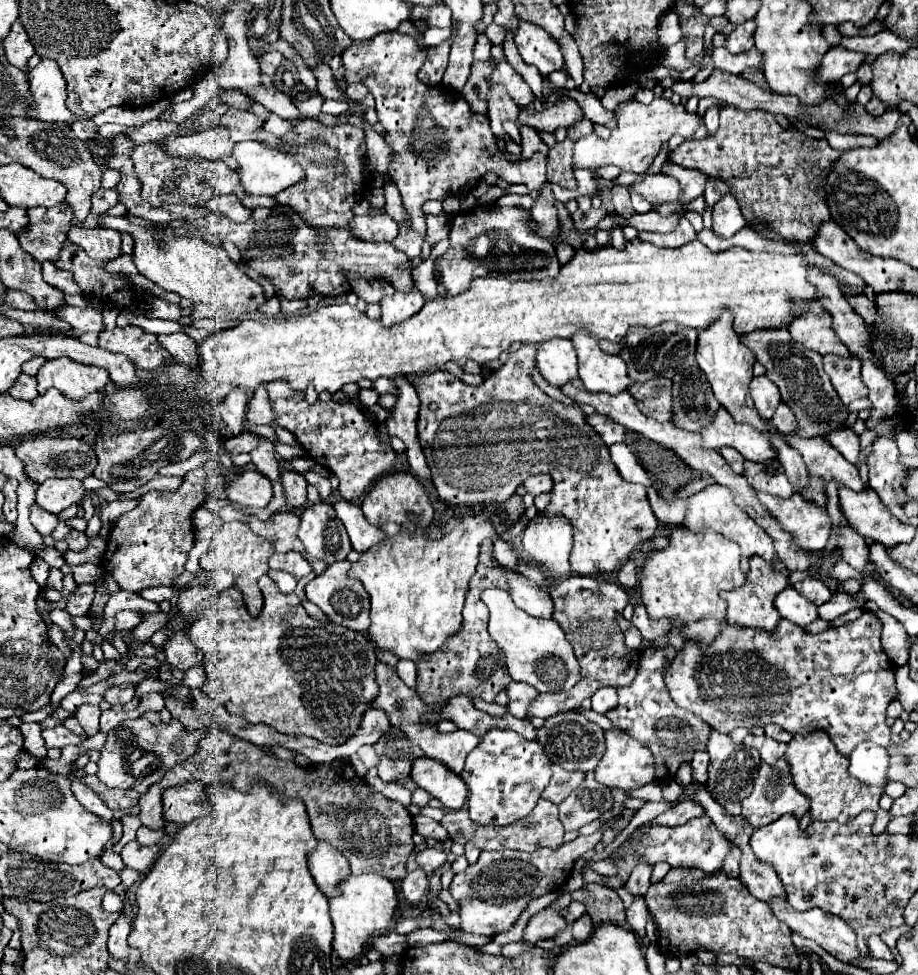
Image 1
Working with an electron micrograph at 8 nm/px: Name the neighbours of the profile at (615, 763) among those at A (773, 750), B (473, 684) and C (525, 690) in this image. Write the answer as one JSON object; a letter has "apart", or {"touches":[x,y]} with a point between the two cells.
{"A":"apart","B":"apart","C":"apart"}

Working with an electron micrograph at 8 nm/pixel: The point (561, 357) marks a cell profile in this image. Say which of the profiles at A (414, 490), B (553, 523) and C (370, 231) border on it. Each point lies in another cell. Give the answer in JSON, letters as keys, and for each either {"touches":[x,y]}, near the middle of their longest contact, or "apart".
{"A":"apart","B":"apart","C":"apart"}

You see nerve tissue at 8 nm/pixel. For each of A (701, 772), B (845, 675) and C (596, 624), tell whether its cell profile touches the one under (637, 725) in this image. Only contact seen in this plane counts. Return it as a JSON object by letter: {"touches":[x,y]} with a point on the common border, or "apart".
{"A":{"touches":[695,753]},"B":{"touches":[675,702]},"C":{"touches":[635,673]}}

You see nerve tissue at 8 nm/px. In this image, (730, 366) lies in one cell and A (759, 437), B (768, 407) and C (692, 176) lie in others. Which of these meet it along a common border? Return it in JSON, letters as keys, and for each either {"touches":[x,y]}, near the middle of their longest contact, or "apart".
{"A":{"touches":[741,422]},"B":{"touches":[752,398]},"C":"apart"}

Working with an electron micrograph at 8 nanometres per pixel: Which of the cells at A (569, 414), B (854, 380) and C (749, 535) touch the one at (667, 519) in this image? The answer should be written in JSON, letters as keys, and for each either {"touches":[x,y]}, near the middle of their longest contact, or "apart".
{"A":{"touches":[651,508]},"B":"apart","C":{"touches":[684,512]}}

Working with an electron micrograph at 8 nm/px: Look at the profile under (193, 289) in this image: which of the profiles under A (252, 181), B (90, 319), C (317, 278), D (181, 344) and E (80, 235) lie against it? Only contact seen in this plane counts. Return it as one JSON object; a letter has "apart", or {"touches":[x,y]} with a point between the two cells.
{"A":"apart","B":"apart","C":{"touches":[191,237]},"D":"apart","E":{"touches":[114,229]}}

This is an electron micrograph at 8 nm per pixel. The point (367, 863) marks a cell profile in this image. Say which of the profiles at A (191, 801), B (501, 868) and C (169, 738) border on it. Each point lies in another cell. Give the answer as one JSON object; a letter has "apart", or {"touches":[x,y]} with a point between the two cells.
{"A":{"touches":[175,786]},"B":"apart","C":{"touches":[176,764]}}

